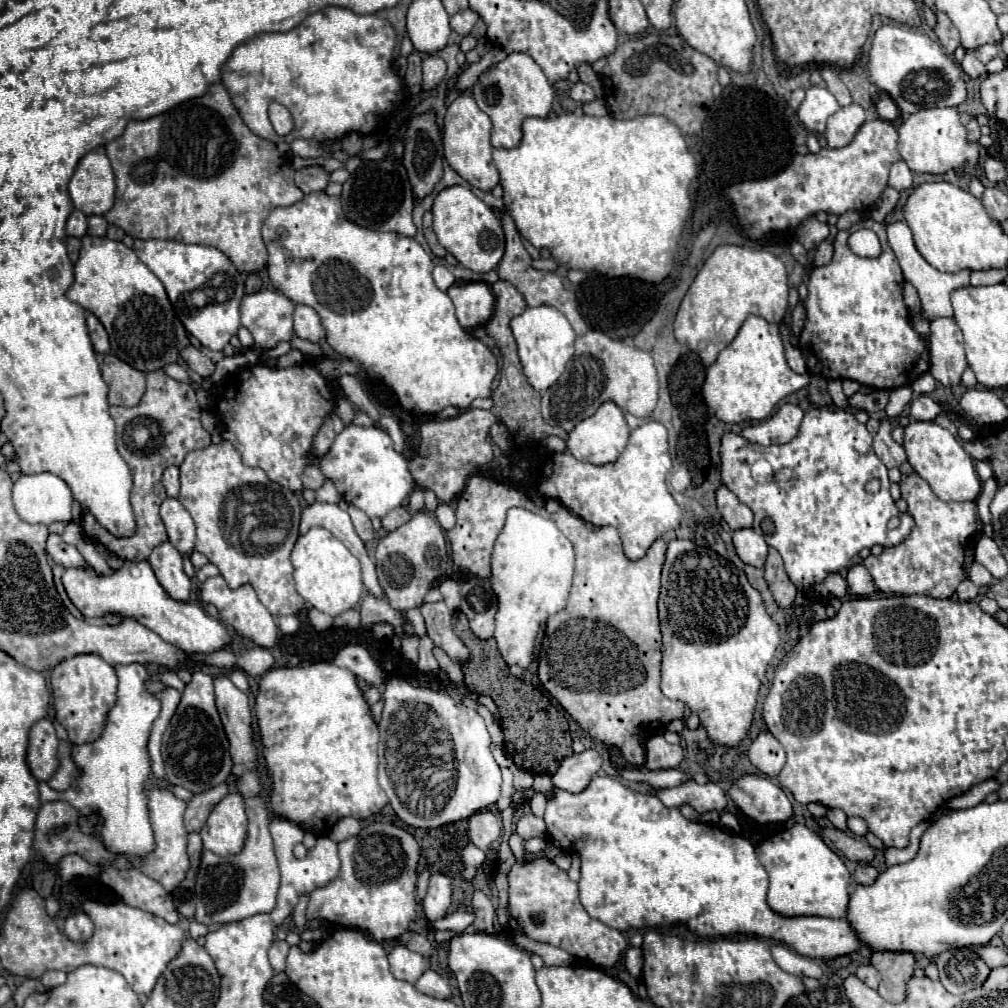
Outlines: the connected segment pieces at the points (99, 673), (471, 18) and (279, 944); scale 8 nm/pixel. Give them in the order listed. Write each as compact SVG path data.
M85 653L61 661L51 673L51 689L55 701L55 719L67 729L73 743L89 743L101 735L107 711L115 705L117 675L115 669L99 655Z
M471 9L459 11L459 13L455 13L455 15L451 17L451 29L453 29L455 33L459 33L459 35L469 35L477 19L479 19L479 15L473 13Z
M275 941L273 947L269 949L269 961L271 961L271 967L273 967L277 973L279 973L279 971L285 971L287 953L289 953L287 941Z

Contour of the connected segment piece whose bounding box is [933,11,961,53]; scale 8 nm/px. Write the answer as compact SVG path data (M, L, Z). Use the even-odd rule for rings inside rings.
M937 11L935 15L937 15L937 23L935 23L933 31L935 31L939 43L945 47L945 51L953 53L961 45L959 43L959 31L957 31L957 27L951 23L951 19L945 13Z

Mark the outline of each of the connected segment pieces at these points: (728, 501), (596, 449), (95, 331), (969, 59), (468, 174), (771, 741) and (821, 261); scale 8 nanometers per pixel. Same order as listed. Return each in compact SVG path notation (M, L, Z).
M719 485L717 489L717 509L731 529L743 529L753 525L753 511L743 505L725 485Z
M607 401L597 409L595 415L575 425L575 429L567 437L567 451L579 461L587 461L593 465L605 465L619 457L619 453L627 445L627 437L629 437L629 425L623 417L623 411L613 401Z
M87 315L87 327L89 327L89 335L91 335L91 341L93 341L93 347L97 353L107 353L109 351L109 337L107 337L107 331L103 329L101 321L95 317L95 315Z
M967 51L967 53L965 53L965 59L961 61L961 67L963 67L963 71L965 71L971 79L983 79L983 77L989 75L987 69L985 69L985 65L975 57L973 51Z
M461 93L449 107L443 119L443 155L447 163L471 185L483 191L491 191L499 183L499 171L491 159L491 119L477 107L475 99Z
M761 731L757 735L757 739L751 743L747 755L749 755L749 761L761 773L765 773L769 777L775 777L785 765L785 749L769 731Z
M823 241L817 251L815 251L815 257L813 257L813 263L819 267L819 265L827 265L833 257L833 243L831 241Z

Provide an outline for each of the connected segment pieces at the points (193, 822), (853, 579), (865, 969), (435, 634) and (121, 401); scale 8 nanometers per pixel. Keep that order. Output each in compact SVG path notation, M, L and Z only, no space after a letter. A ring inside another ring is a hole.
M223 783L223 785L217 785L215 789L207 789L207 793L193 795L193 799L189 801L187 811L185 811L185 827L189 833L201 831L211 809L227 795L227 791L229 791L229 787L227 787L227 783Z
M853 565L849 569L847 587L849 587L849 595L855 597L869 597L871 593L875 593L875 581L863 565Z
M861 965L861 967L857 967L857 973L855 973L863 983L867 983L871 989L877 989L879 987L879 981L881 981L881 977L879 977L879 971L873 967L873 965Z
M439 601L439 603L423 603L421 613L425 617L427 633L435 641L437 647L441 647L451 659L465 663L469 659L469 649L455 637L451 627L451 609Z
M107 353L103 367L103 379L109 385L109 403L121 407L135 407L145 393L145 373L119 361L119 357Z

